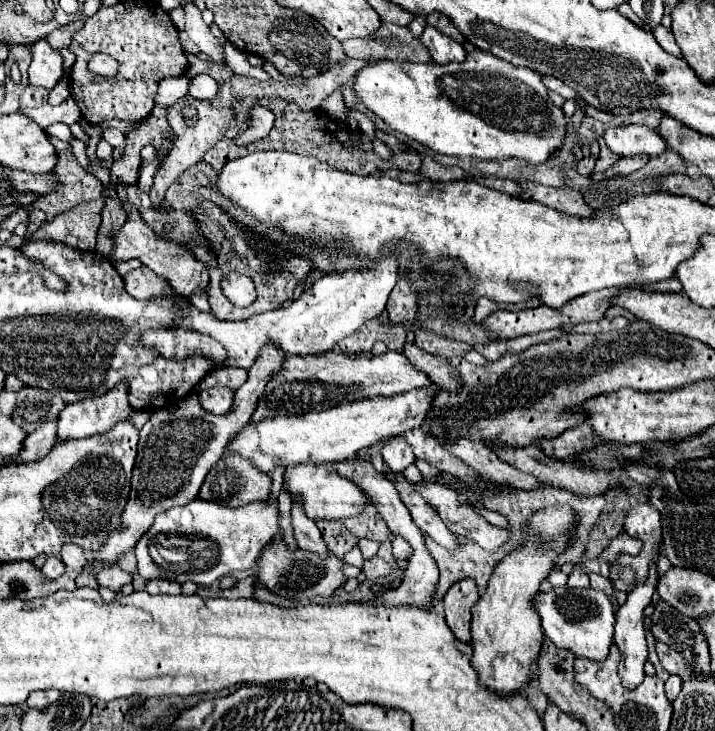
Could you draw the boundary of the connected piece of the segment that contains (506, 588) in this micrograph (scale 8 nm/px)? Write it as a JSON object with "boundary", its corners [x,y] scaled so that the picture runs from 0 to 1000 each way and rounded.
{"boundary":[[[766,692],[755,700],[750,700],[747,709],[741,711],[741,717],[744,717],[747,733],[738,736],[738,741],[727,752],[710,758],[708,766],[702,766],[694,774],[694,780],[691,780],[685,796],[683,796],[680,813],[671,815],[669,826],[660,832],[660,886],[663,886],[663,895],[657,900],[657,908],[669,919],[671,936],[685,941],[697,952],[730,949],[733,941],[744,933],[744,908],[752,903],[752,892],[755,892],[755,884],[758,884],[761,865],[758,865],[758,856],[755,856],[755,843],[744,832],[741,821],[744,821],[744,815],[752,813],[755,796],[766,788],[780,755],[789,752],[792,744],[794,744],[797,725],[803,722],[800,695],[797,692]]]}

